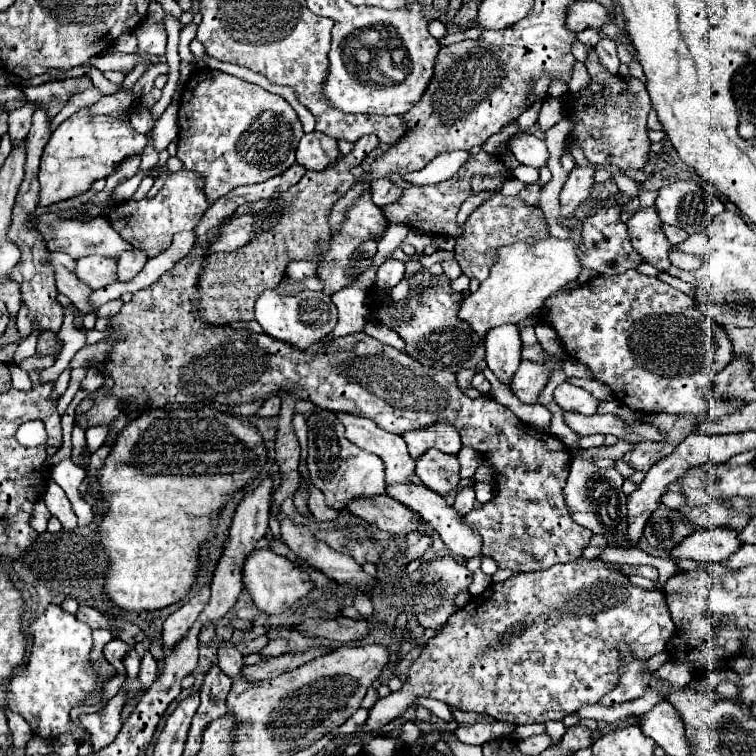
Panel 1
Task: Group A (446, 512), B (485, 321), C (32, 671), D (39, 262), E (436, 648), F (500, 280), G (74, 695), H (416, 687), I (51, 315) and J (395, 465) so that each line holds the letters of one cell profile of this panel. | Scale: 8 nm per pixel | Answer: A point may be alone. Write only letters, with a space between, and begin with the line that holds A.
A
B F
C G
D I
E H
J

